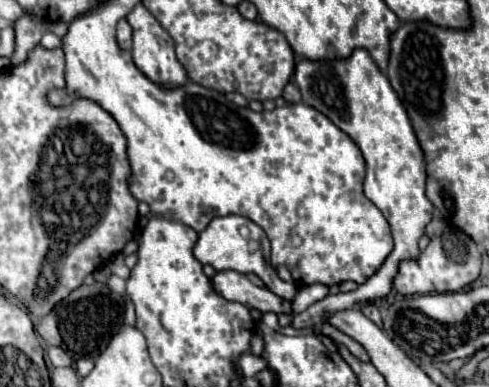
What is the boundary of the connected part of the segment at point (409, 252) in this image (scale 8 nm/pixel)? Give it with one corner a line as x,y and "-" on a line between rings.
359,48
347,60
301,60
295,70
295,84
297,74
303,102
331,118
335,126
349,134
353,142
361,148
363,158
367,162
365,196
381,210
381,214
391,226
391,234
395,240
393,252
387,256
379,272
375,272
365,284
347,294
329,294
327,298
311,304
305,312
295,316
291,326
303,330
317,328
319,322
329,314
353,310
361,304
385,298
393,290
393,274
397,274
399,262
403,258
417,258
417,254
421,252
419,238
425,234
425,226
433,218
433,206
425,196
425,162
417,136
411,128
409,116
401,106
401,100
397,98
395,90
391,88
387,76
377,68
367,50

